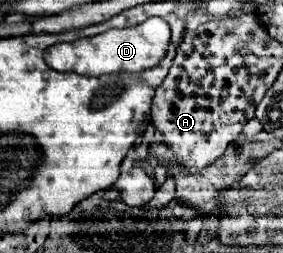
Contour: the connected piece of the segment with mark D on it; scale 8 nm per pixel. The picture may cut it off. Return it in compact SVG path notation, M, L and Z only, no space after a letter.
M152 16L132 28L122 28L122 30L114 28L90 38L78 38L74 42L60 42L60 44L48 46L42 56L44 56L44 62L52 70L76 72L82 76L102 76L102 74L114 74L114 72L142 72L162 62L170 44L170 34L172 34L170 24L160 16Z

